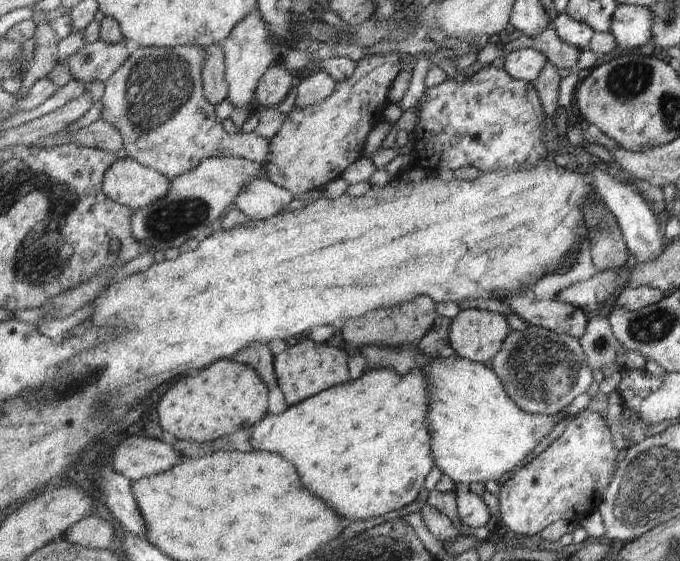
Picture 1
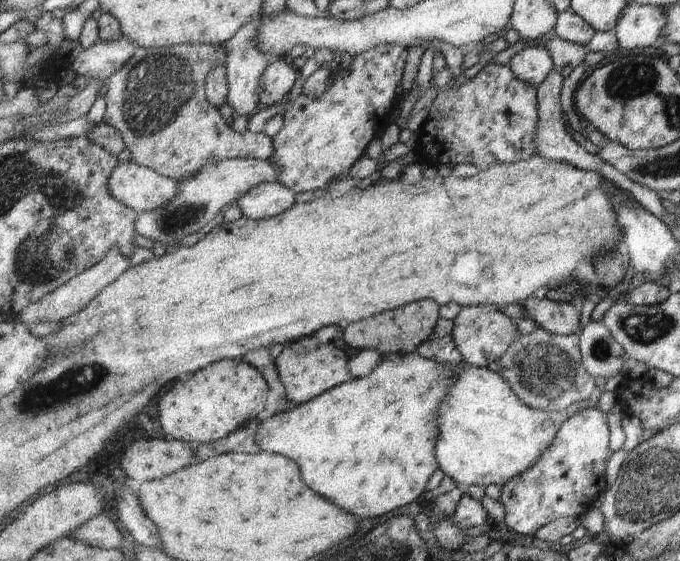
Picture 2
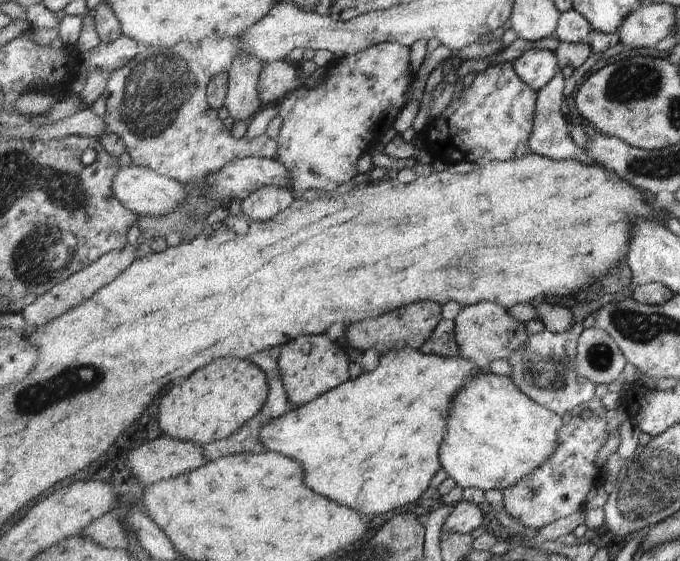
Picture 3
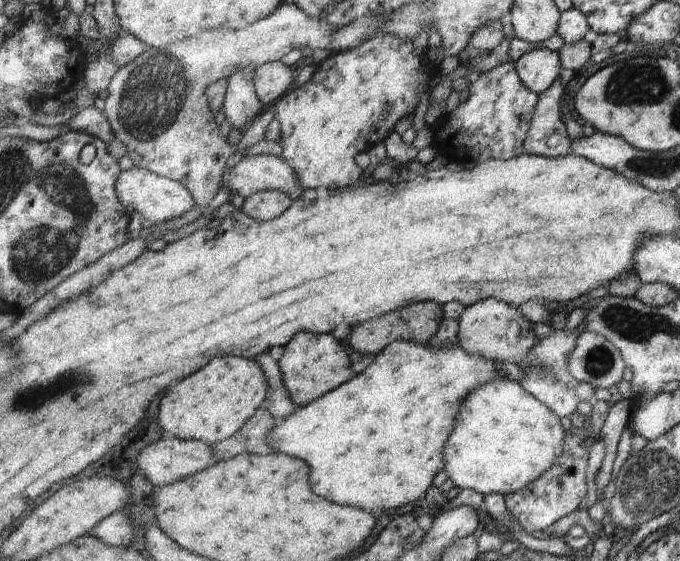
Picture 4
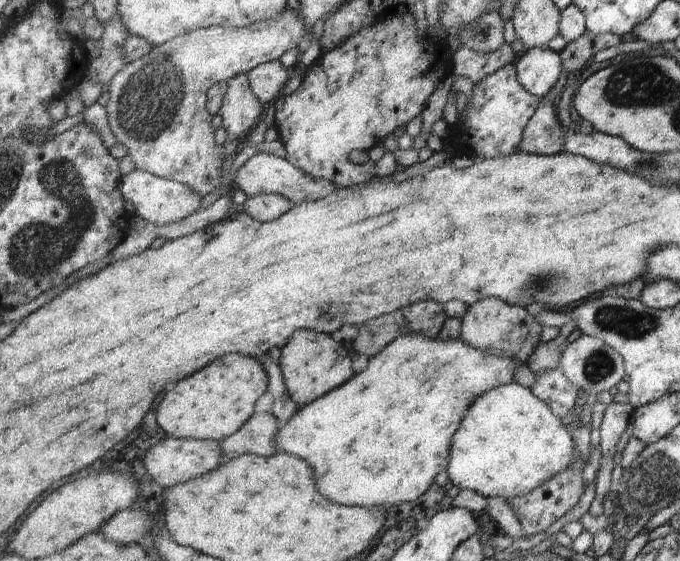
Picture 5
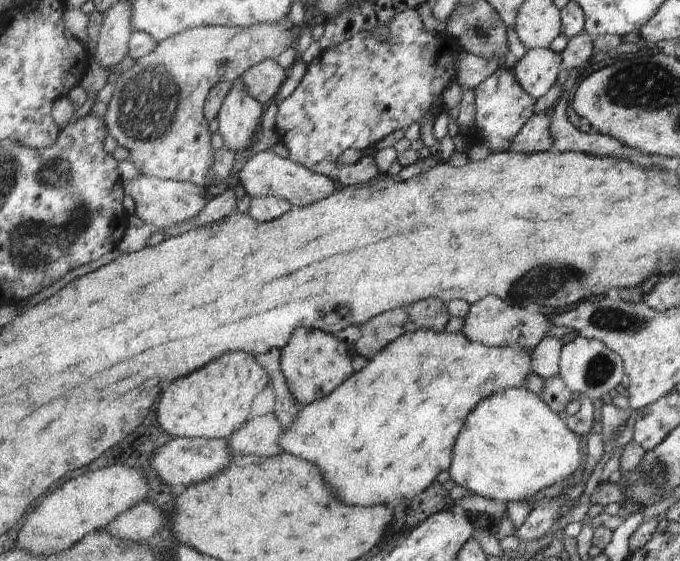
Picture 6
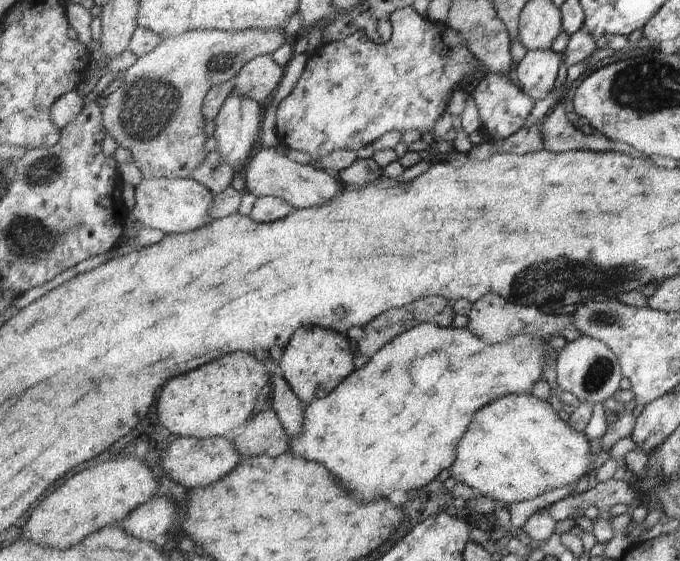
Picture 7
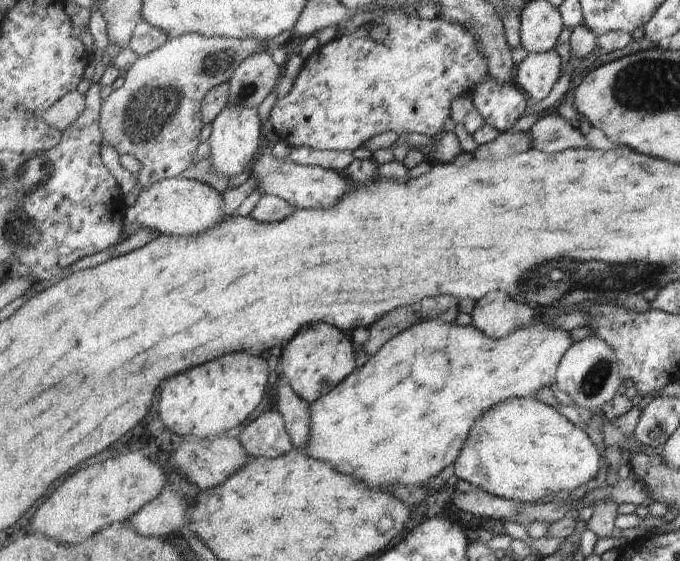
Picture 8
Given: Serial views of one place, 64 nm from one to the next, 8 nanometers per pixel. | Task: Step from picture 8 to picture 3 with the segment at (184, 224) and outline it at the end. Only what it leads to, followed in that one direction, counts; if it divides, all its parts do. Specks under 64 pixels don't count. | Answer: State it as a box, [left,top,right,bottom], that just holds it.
[112,163,187,216]

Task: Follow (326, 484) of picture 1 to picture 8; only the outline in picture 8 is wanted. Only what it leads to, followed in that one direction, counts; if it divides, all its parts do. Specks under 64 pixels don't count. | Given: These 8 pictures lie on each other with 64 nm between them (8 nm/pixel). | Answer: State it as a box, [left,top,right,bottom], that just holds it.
[304,316,575,492]

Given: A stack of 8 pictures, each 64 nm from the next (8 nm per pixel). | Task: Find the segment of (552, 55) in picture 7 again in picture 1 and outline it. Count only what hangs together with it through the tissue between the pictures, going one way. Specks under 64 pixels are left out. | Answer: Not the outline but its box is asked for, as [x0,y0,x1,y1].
[503,48,548,82]

